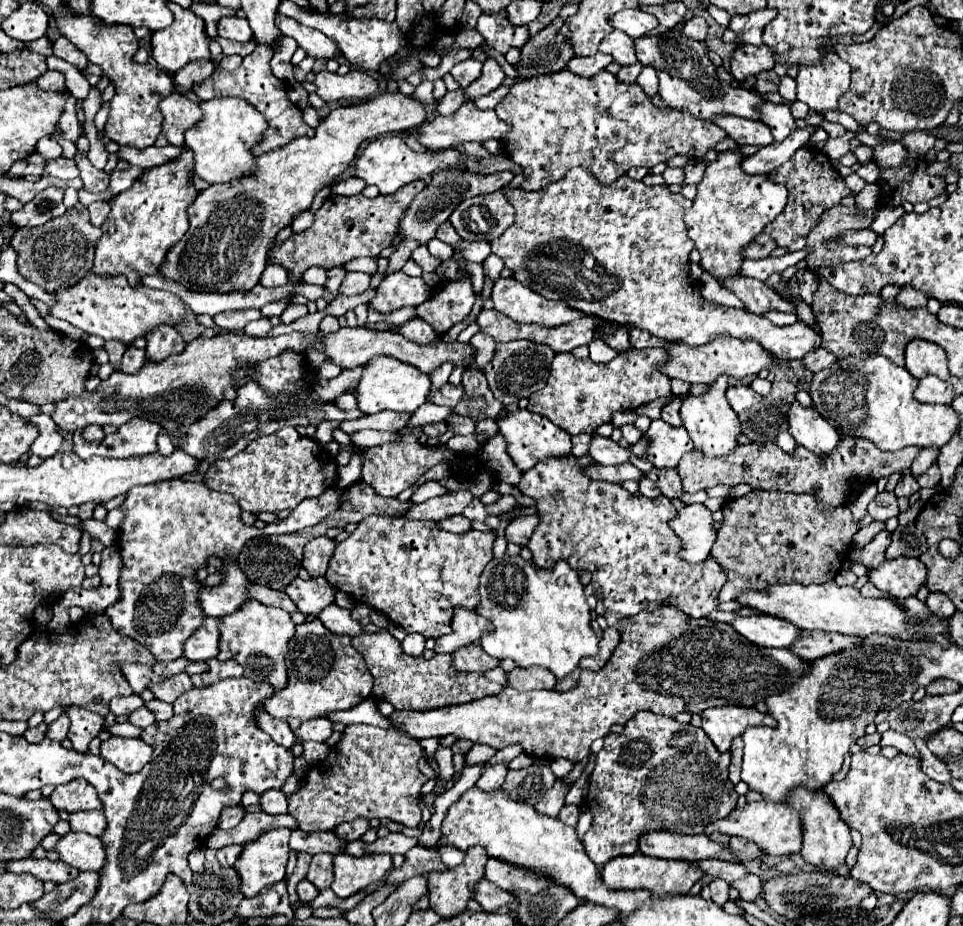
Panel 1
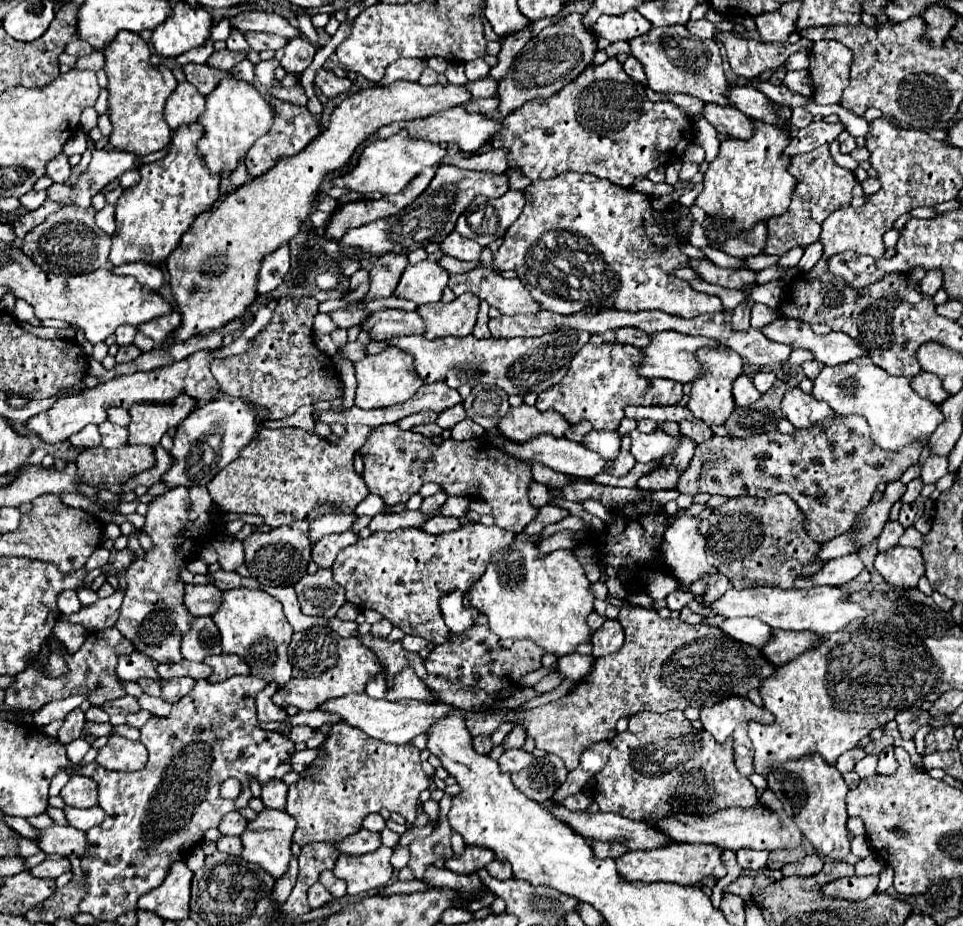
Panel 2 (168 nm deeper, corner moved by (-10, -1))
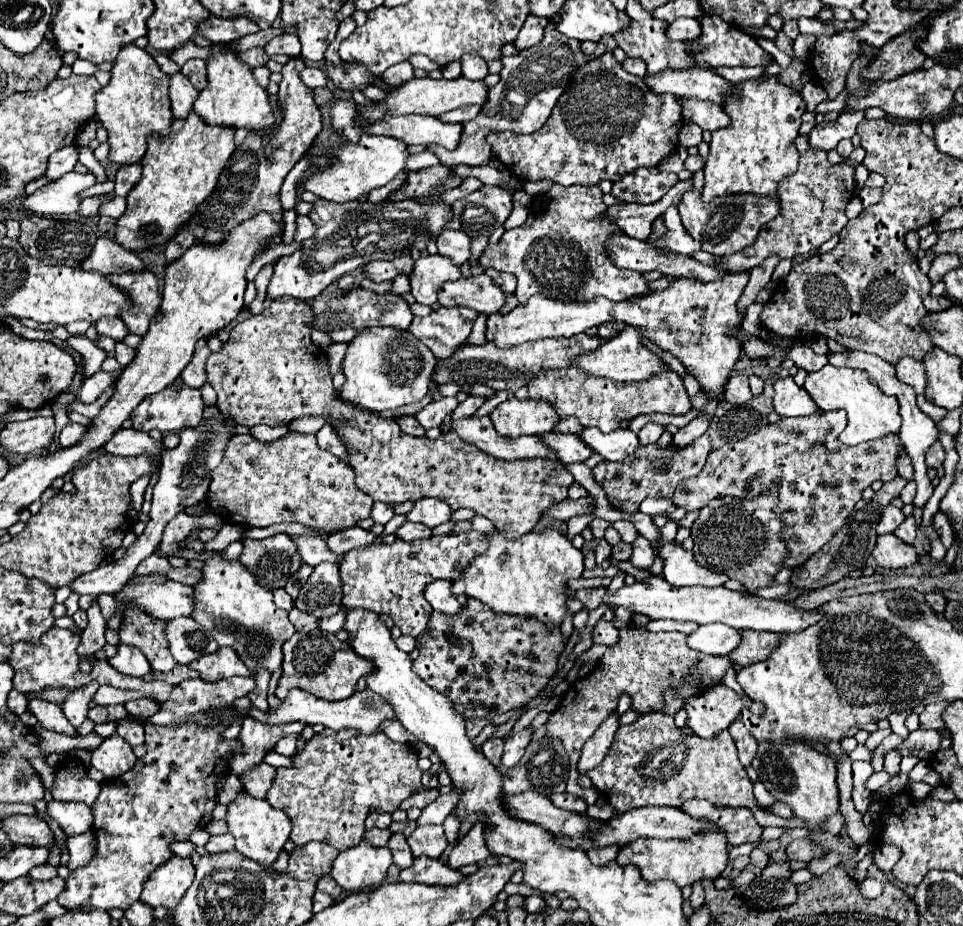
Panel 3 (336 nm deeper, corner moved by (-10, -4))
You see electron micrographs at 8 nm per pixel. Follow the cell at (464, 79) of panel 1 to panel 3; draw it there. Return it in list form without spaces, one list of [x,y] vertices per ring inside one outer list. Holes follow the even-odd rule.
[[[464,53],[460,63],[462,63],[462,75],[468,77],[468,79],[484,79],[488,75],[488,65],[478,55]]]

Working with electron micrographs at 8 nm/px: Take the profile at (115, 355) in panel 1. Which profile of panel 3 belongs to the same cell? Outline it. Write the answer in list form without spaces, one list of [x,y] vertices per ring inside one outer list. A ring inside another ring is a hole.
[[[102,317],[102,321],[98,321],[98,325],[94,327],[100,335],[108,335],[116,341],[122,341],[128,335],[128,329],[120,317]]]

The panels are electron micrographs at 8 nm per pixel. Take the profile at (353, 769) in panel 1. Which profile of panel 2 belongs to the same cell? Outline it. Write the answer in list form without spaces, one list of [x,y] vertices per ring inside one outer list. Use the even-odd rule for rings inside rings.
[[[338,722],[332,726],[332,734],[322,748],[324,752],[302,772],[302,778],[288,788],[286,812],[296,820],[296,844],[340,840],[358,832],[362,820],[382,808],[402,814],[408,824],[416,820],[420,792],[430,786],[416,746],[374,742],[374,738],[366,738],[362,730]]]

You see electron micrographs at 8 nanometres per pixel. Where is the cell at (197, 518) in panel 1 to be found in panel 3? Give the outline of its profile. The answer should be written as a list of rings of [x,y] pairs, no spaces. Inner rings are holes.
[[[132,605],[126,607],[124,621],[120,625],[120,641],[138,647],[150,661],[152,671],[170,671],[176,665],[168,649],[164,623]]]

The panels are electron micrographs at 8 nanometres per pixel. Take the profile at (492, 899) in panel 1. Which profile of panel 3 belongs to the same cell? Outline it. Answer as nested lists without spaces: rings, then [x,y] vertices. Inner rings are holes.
[[[416,857],[414,863],[400,871],[400,881],[426,883],[426,885],[456,885],[462,879],[460,871],[450,869],[440,859]]]

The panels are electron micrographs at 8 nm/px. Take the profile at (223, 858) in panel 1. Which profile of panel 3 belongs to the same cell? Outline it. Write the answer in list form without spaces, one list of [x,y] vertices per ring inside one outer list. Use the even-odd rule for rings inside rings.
[[[230,833],[224,835],[212,835],[208,839],[208,843],[204,845],[204,849],[208,853],[220,853],[220,851],[232,851],[234,849],[234,837],[230,837]]]

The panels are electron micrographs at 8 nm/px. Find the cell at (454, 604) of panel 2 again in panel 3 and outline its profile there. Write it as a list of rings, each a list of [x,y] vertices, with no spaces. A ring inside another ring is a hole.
[[[434,581],[434,583],[426,585],[424,597],[434,609],[438,609],[442,613],[458,613],[462,609],[462,603],[458,597],[452,595],[450,587],[452,587],[450,581]]]

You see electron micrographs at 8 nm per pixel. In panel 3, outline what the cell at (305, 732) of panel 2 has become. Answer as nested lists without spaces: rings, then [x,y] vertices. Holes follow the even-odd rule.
[[[296,735],[282,737],[282,739],[274,745],[274,751],[280,753],[280,755],[288,755],[288,757],[292,757],[292,755],[296,753]]]

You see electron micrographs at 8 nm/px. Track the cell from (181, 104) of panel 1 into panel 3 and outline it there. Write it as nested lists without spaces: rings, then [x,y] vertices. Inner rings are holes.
[[[178,71],[170,77],[170,101],[172,101],[172,113],[176,119],[184,119],[190,113],[196,97],[198,97],[198,89],[190,83],[186,75]]]

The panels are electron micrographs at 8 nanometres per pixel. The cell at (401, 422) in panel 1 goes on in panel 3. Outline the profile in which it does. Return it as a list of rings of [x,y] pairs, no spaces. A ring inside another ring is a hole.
[[[440,397],[438,401],[428,403],[428,405],[416,415],[416,421],[418,421],[424,429],[440,427],[442,421],[444,421],[444,417],[446,417],[448,413],[452,413],[456,407],[458,407],[458,399],[456,399],[456,397]]]

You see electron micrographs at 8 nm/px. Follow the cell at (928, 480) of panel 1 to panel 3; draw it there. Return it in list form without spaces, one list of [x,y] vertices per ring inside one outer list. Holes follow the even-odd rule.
[[[934,441],[934,445],[928,449],[928,453],[926,453],[926,465],[928,467],[934,467],[934,469],[938,469],[938,467],[942,467],[942,463],[944,463],[944,447],[942,447],[942,443],[940,441]]]

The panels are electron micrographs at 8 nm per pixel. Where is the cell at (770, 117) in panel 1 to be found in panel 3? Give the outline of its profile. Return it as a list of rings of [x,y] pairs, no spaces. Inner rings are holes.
[[[666,69],[658,77],[644,75],[644,81],[654,93],[672,93],[676,97],[696,97],[722,103],[724,93],[730,89],[730,83],[716,75],[712,69]]]

